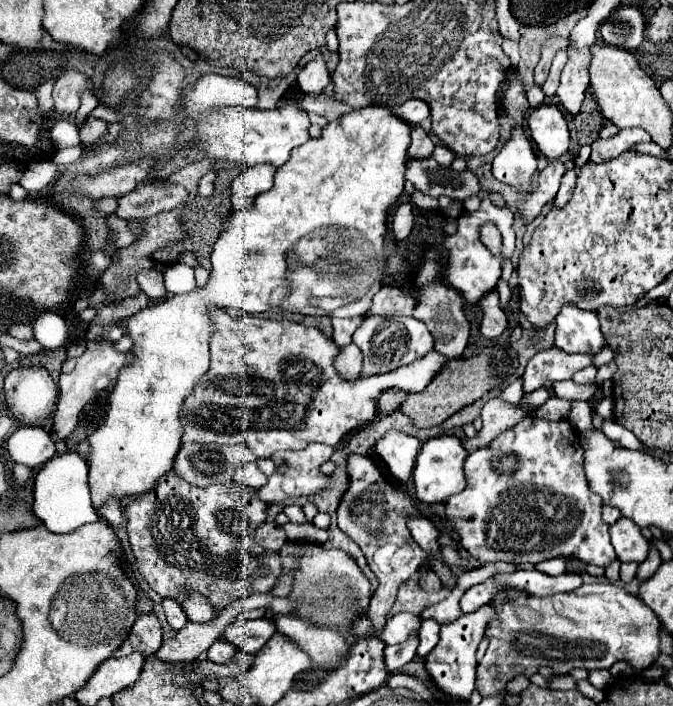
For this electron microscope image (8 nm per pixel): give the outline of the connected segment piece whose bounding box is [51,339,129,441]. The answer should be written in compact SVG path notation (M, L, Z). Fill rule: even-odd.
M97 339L87 343L87 351L77 359L75 369L69 375L61 375L59 377L59 403L57 403L57 411L55 411L55 423L53 423L53 439L67 439L73 429L77 427L77 417L79 411L101 391L105 389L111 381L117 379L117 371L129 361L129 353L117 353L113 349L113 343Z

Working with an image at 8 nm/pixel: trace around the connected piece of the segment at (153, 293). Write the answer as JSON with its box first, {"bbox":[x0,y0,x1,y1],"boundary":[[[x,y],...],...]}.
{"bbox":[137,271,165,299],"boundary":[[[139,271],[137,283],[141,291],[145,291],[151,299],[165,299],[165,285],[163,285],[163,273],[161,271]]]}

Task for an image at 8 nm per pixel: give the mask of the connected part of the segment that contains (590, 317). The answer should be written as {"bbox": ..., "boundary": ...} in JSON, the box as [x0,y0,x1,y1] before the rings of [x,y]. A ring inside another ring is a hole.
{"bbox":[555,303,607,355],"boundary":[[[565,303],[555,321],[555,345],[567,353],[593,355],[607,345],[595,311],[585,311],[573,303]]]}

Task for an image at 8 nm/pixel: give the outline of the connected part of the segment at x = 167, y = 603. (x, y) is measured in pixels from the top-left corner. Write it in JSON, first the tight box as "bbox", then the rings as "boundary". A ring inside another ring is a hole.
{"bbox":[163,599,187,631],"boundary":[[[165,599],[165,601],[163,601],[163,609],[165,609],[165,615],[167,615],[169,625],[171,625],[175,631],[179,631],[179,629],[183,629],[183,627],[187,625],[187,615],[183,613],[183,609],[179,607],[177,601]]]}

